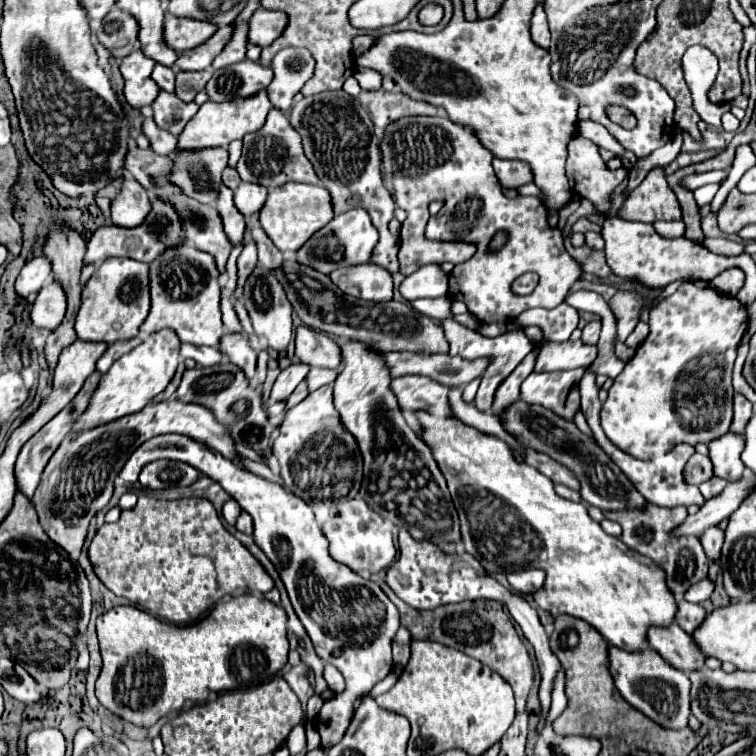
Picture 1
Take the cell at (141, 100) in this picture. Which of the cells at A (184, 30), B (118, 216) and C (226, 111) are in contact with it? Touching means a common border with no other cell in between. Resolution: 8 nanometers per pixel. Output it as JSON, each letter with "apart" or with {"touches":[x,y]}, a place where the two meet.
{"A":"apart","B":"apart","C":"apart"}

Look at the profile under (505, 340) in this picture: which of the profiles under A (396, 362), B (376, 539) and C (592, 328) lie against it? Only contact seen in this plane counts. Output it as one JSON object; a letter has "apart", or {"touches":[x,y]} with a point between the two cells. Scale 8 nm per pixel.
{"A":{"touches":[472,360]},"B":"apart","C":"apart"}

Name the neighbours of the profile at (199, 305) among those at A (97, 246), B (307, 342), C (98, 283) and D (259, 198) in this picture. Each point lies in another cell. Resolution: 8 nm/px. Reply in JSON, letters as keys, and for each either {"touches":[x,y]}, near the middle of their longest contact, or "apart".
{"A":{"touches":[165,251]},"B":"apart","C":{"touches":[150,298]},"D":"apart"}

